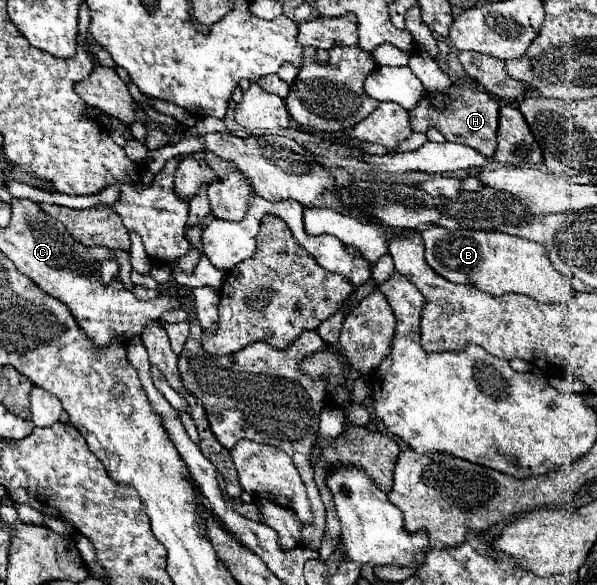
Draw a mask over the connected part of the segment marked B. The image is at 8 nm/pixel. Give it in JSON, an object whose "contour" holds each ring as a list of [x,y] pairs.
{"contour":[[[428,225],[422,237],[426,247],[426,263],[452,283],[468,283],[496,297],[504,293],[524,293],[544,303],[564,303],[574,297],[570,279],[552,267],[548,251],[540,243],[506,235],[502,231],[450,231],[438,225]]]}

